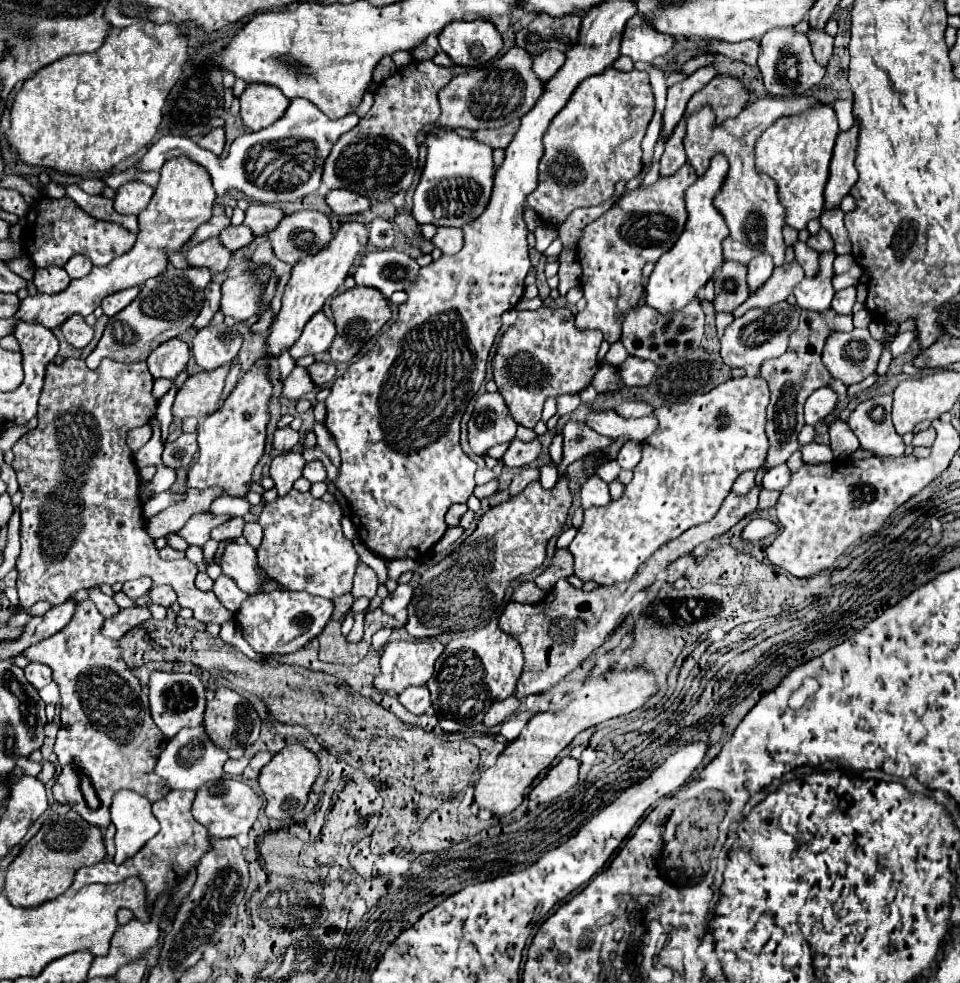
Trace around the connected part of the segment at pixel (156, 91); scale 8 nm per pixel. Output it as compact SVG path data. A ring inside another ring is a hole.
M151 22L139 24L139 26L127 26L119 32L113 32L107 36L105 44L91 54L79 54L79 56L65 56L53 64L47 64L45 68L41 68L33 78L25 80L25 84L21 86L21 90L17 92L15 100L13 100L13 108L11 108L11 128L5 132L5 138L11 146L11 150L19 156L19 160L23 160L29 166L45 166L51 170L57 170L59 174L69 174L69 176L85 176L89 172L107 172L109 168L117 166L119 162L123 162L125 158L133 156L137 150L145 148L151 144L153 136L157 134L159 122L161 122L161 108L173 88L173 84L177 82L177 78L183 72L183 66L187 62L187 40L181 32L183 26L173 26L173 24L165 24L165 26L155 26Z

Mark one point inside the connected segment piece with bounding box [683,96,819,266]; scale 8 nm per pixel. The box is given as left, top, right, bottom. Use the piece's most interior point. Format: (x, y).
(748, 201)

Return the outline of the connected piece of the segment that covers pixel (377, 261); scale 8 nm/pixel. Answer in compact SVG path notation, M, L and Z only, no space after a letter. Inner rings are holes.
M367 250L353 274L357 286L371 286L389 298L397 290L413 284L419 264L399 250Z

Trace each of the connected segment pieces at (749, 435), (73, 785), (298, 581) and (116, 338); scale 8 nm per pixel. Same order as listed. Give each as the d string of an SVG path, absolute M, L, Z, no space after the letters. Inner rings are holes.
M755 376L731 378L709 394L693 396L687 402L663 406L655 410L659 428L643 442L643 458L633 470L635 476L619 500L611 500L607 506L585 510L585 520L577 528L577 536L569 544L573 554L573 574L581 582L595 582L599 586L611 586L631 580L637 568L663 544L675 540L691 526L709 522L721 508L737 476L745 470L757 470L765 462L769 442L765 436L765 410L769 404L769 386Z
M87 598L77 604L69 626L23 652L31 662L47 664L61 690L61 728L55 740L61 774L51 788L53 796L101 830L111 824L109 806L117 790L137 790L149 802L157 802L169 792L167 782L153 770L161 750L167 746L167 738L155 726L149 714L147 694L123 662L119 642L101 634L103 622L105 618L99 614L93 600ZM105 718L115 718L115 724L107 724ZM81 776L87 776L97 792L97 810L91 810L83 798Z
M297 490L265 504L259 516L263 542L257 548L257 558L261 568L289 590L305 590L329 600L351 592L359 556L341 530L341 516L337 502L327 504Z
M167 266L163 274L145 282L139 296L127 308L123 308L119 314L109 318L103 338L87 358L87 366L95 370L103 358L111 358L115 362L125 362L125 364L147 360L149 354L159 344L177 338L179 334L191 328L193 320L201 312L205 300L203 290L209 282L211 282L211 272L205 268L177 270L173 266Z

